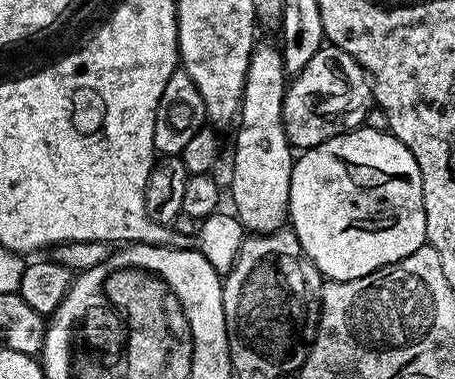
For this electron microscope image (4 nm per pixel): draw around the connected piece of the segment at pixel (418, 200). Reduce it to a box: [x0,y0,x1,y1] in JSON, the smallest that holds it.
[287,128,427,282]

